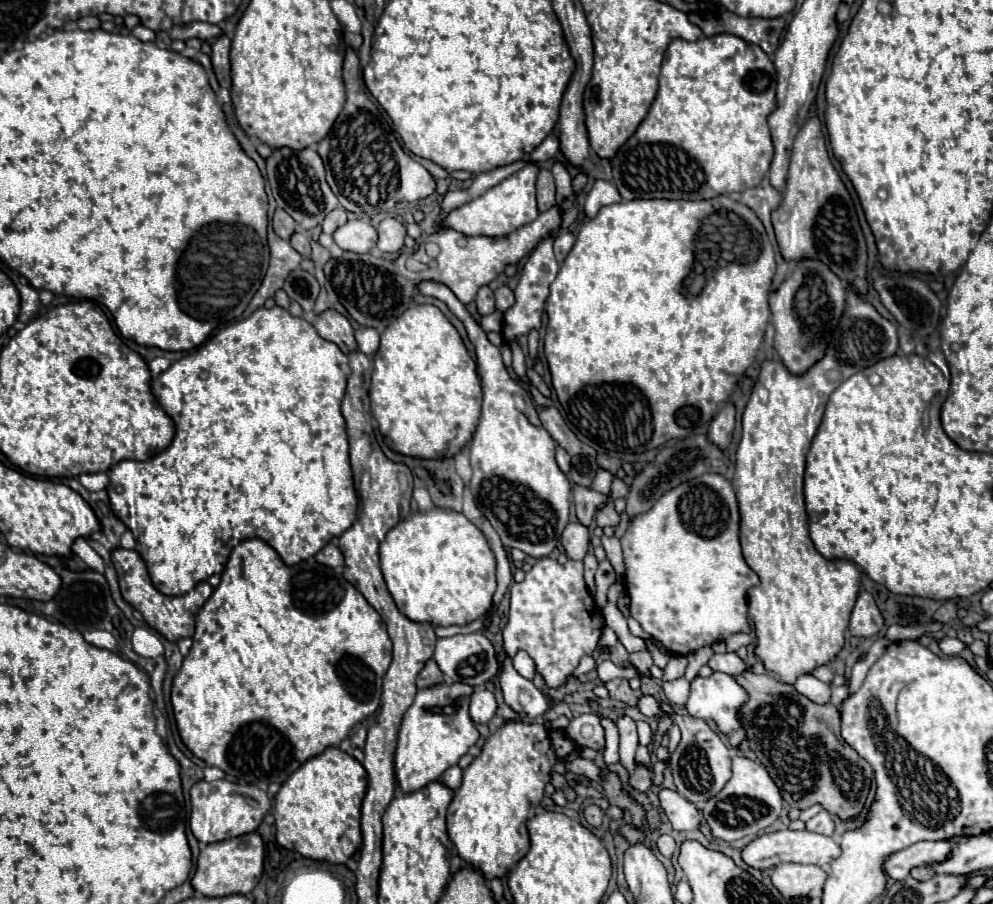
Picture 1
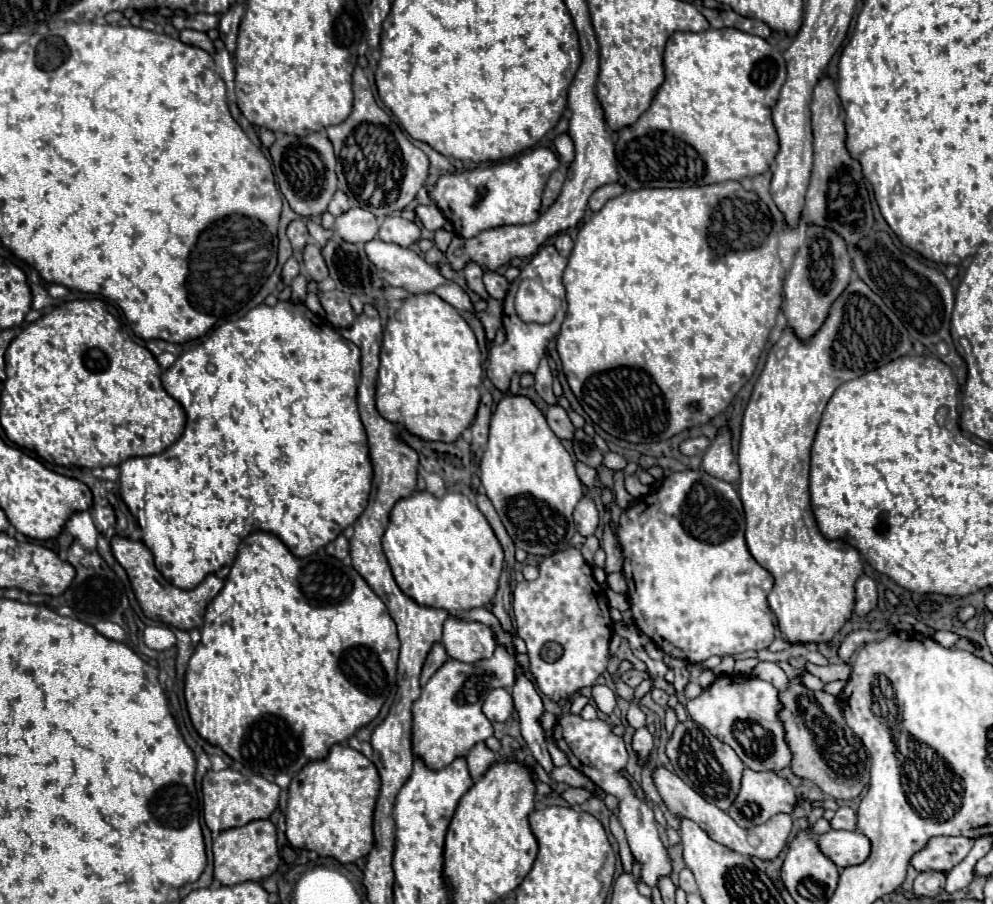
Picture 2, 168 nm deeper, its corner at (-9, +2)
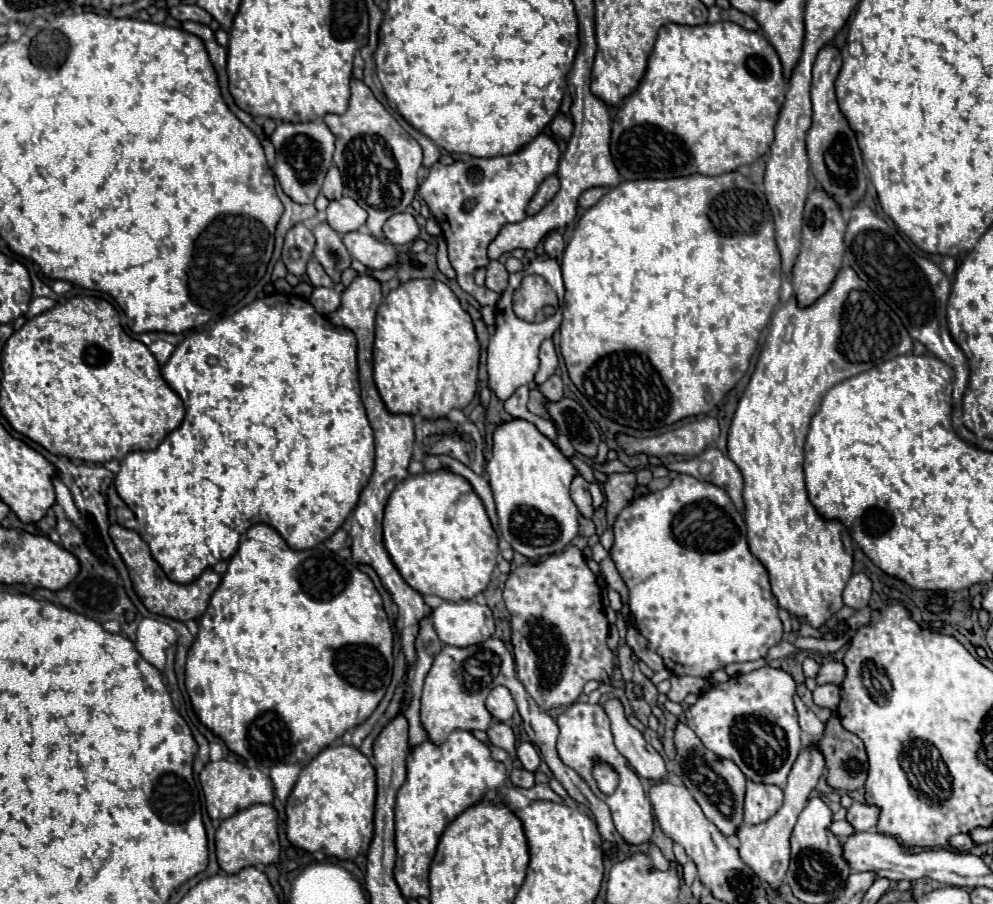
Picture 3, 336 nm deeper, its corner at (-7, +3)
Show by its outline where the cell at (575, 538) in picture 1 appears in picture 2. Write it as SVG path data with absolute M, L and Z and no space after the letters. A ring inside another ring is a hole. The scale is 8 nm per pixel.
M584 495L578 501L578 505L574 509L574 521L576 521L576 527L578 527L580 535L584 535L584 537L594 535L600 517L598 517L598 509L596 509L594 501L588 495Z

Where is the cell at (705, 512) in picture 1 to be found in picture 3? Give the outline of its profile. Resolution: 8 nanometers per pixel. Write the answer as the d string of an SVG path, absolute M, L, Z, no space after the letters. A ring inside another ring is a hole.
M678 474L664 490L658 492L650 492L646 496L634 498L616 518L614 524L614 546L612 546L612 560L616 562L616 568L622 576L622 580L628 586L628 606L630 612L634 616L634 626L636 630L648 640L648 648L658 652L666 664L666 668L678 676L700 676L700 678L708 678L714 670L724 668L730 662L748 662L748 660L760 660L768 648L772 648L774 644L778 644L782 640L782 622L778 618L778 604L776 598L770 592L770 582L768 582L768 572L766 568L760 564L758 558L752 556L752 552L748 550L748 542L746 542L746 524L742 514L738 512L738 508L732 504L730 496L714 484L708 482L700 482L694 476L688 474Z

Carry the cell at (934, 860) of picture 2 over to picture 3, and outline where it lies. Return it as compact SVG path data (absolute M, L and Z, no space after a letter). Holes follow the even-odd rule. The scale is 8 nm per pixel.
M958 834L958 836L952 836L952 840L948 840L948 844L950 844L954 850L958 850L958 852L970 852L970 848L974 846L968 834Z

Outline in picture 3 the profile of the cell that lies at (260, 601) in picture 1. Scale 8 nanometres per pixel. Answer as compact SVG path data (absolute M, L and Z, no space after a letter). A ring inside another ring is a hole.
M254 524L244 532L244 536L240 536L238 552L230 560L220 586L212 594L212 600L200 618L198 636L186 660L186 692L190 696L198 720L208 730L212 730L212 734L222 738L230 752L242 756L244 760L252 760L264 768L272 768L278 764L306 766L320 754L320 750L330 746L330 742L334 742L336 738L342 738L344 732L362 724L376 710L392 678L392 662L394 662L392 642L394 642L394 632L382 608L382 598L374 588L372 580L352 560L340 558L338 554L326 550L322 544L302 552L292 550L272 526Z

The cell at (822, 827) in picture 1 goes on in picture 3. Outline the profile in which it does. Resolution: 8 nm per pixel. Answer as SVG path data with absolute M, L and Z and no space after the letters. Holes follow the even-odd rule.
M854 802L848 808L846 820L854 826L854 830L866 830L866 832L874 830L876 828L876 820L878 820L878 808Z

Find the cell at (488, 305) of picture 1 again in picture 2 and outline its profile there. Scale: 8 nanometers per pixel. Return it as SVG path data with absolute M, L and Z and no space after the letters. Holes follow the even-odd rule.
M486 271L484 273L484 285L486 285L486 291L490 293L490 297L494 299L504 299L506 291L508 291L508 281L504 275L500 273L494 273L494 271Z

